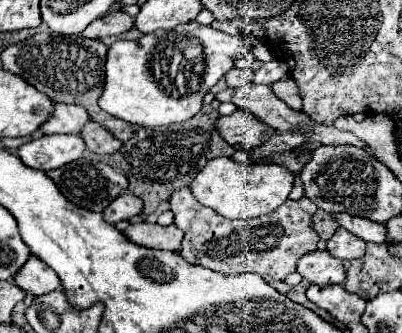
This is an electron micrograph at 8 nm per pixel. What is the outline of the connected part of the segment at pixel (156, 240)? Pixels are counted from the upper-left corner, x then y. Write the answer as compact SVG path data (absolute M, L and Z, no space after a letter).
M126 224L122 228L122 234L144 248L158 248L158 250L170 250L178 252L178 246L182 242L182 232L170 224L170 226L160 226L160 224Z

